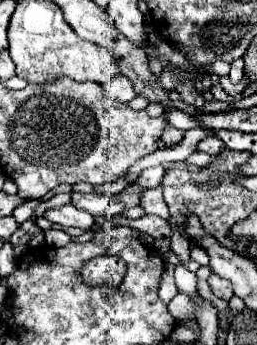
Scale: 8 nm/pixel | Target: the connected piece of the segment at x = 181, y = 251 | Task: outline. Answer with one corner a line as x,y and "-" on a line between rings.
170,225
170,227
173,230
170,248
178,256
180,262
184,264
190,260
190,245
175,225

